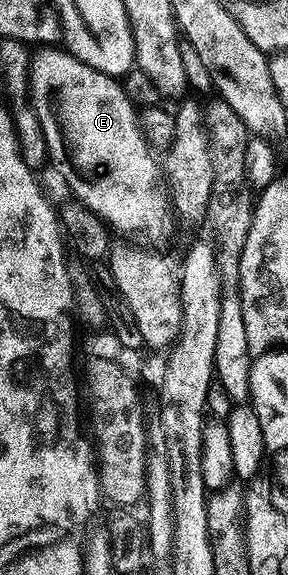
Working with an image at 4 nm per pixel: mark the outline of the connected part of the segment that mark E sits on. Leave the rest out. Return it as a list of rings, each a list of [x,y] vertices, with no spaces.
[[[43,46],[34,53],[31,61],[31,104],[37,110],[45,134],[50,163],[55,163],[68,190],[83,203],[80,205],[99,216],[109,229],[124,232],[127,235],[124,237],[140,245],[162,249],[159,247],[175,232],[177,216],[168,185],[161,175],[160,161],[159,164],[155,161],[156,153],[139,125],[139,112],[127,96],[124,85],[114,76],[106,76],[93,70],[93,66],[85,66],[85,62],[62,47]]]

